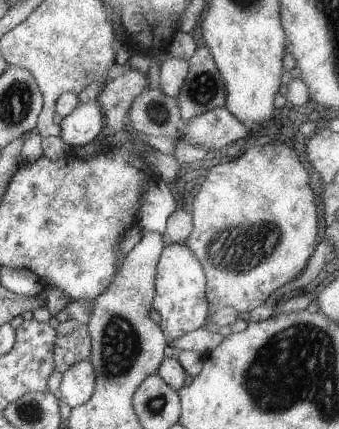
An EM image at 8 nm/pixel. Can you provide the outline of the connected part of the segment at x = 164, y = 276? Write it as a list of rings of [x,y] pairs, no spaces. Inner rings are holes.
[[[175,242],[161,248],[155,266],[155,291],[151,306],[160,315],[157,325],[167,344],[209,322],[206,315],[208,301],[205,299],[205,284],[205,272],[184,242]]]

